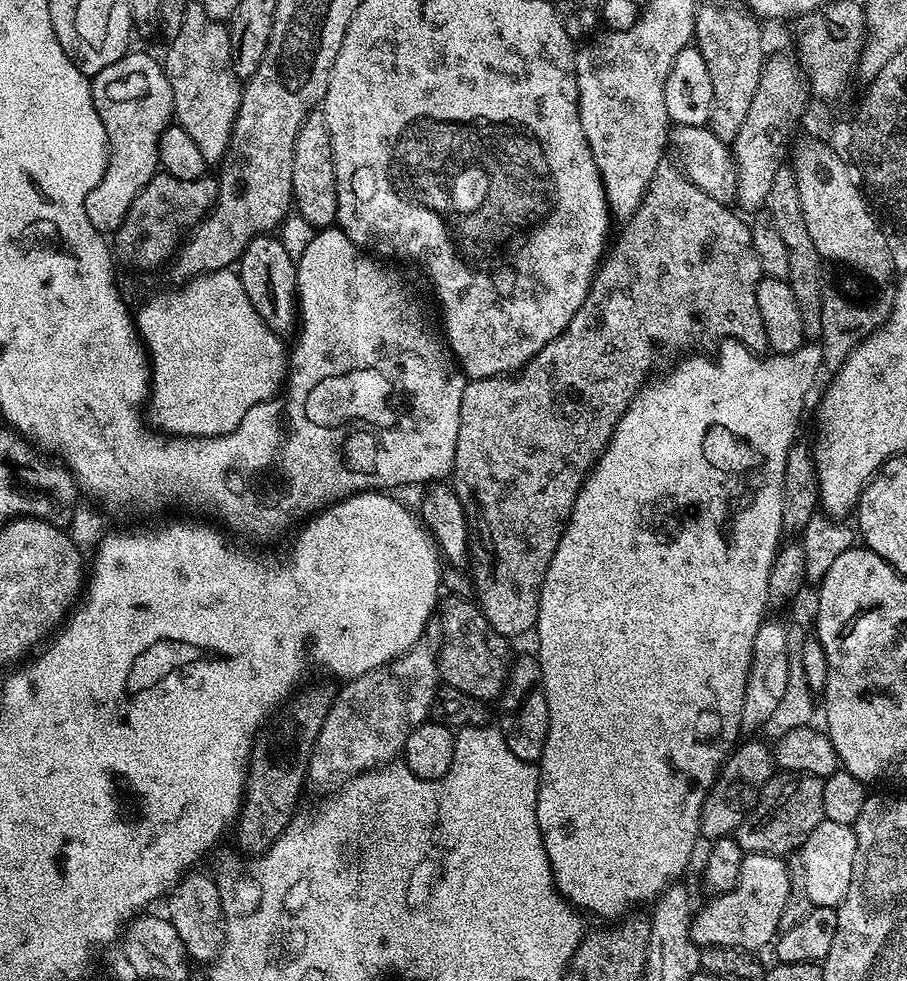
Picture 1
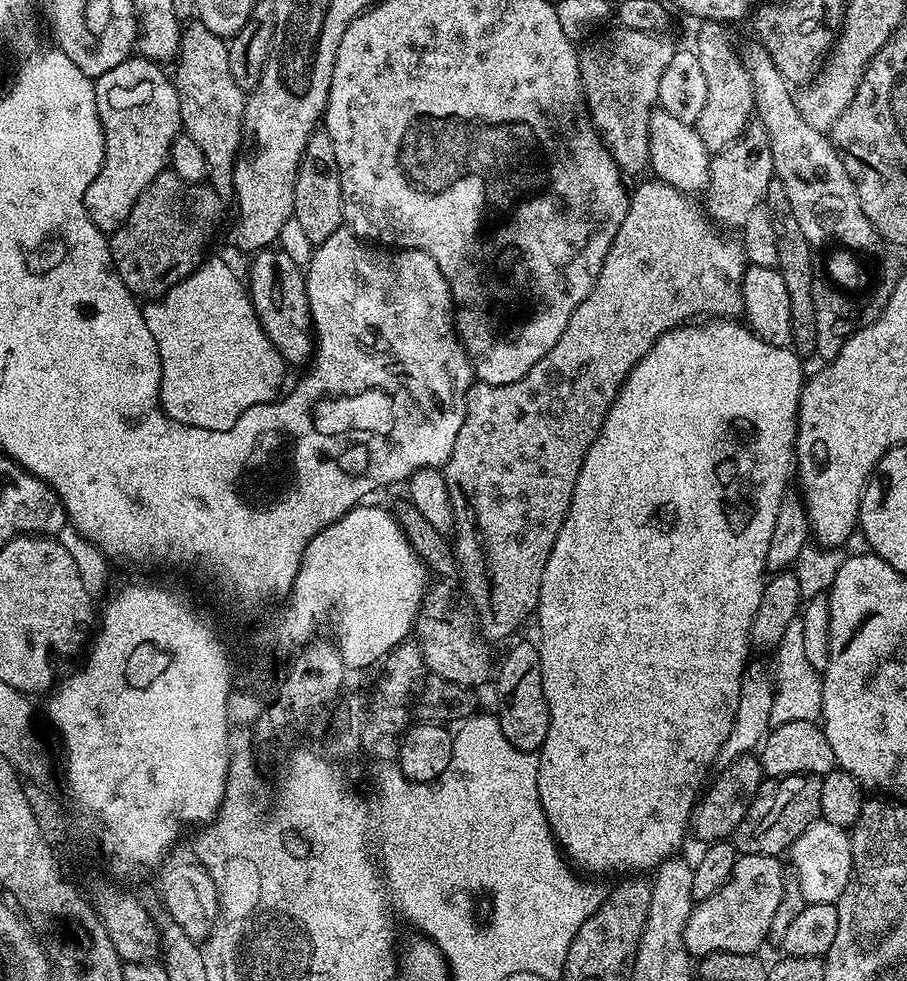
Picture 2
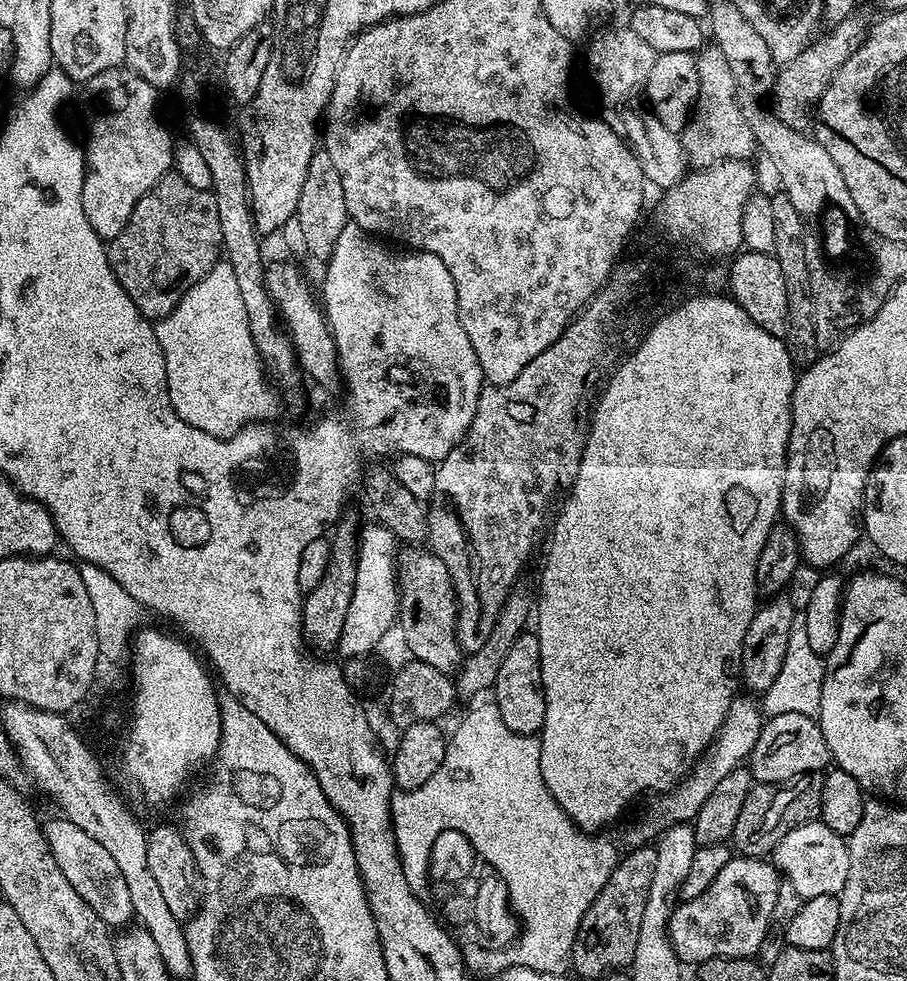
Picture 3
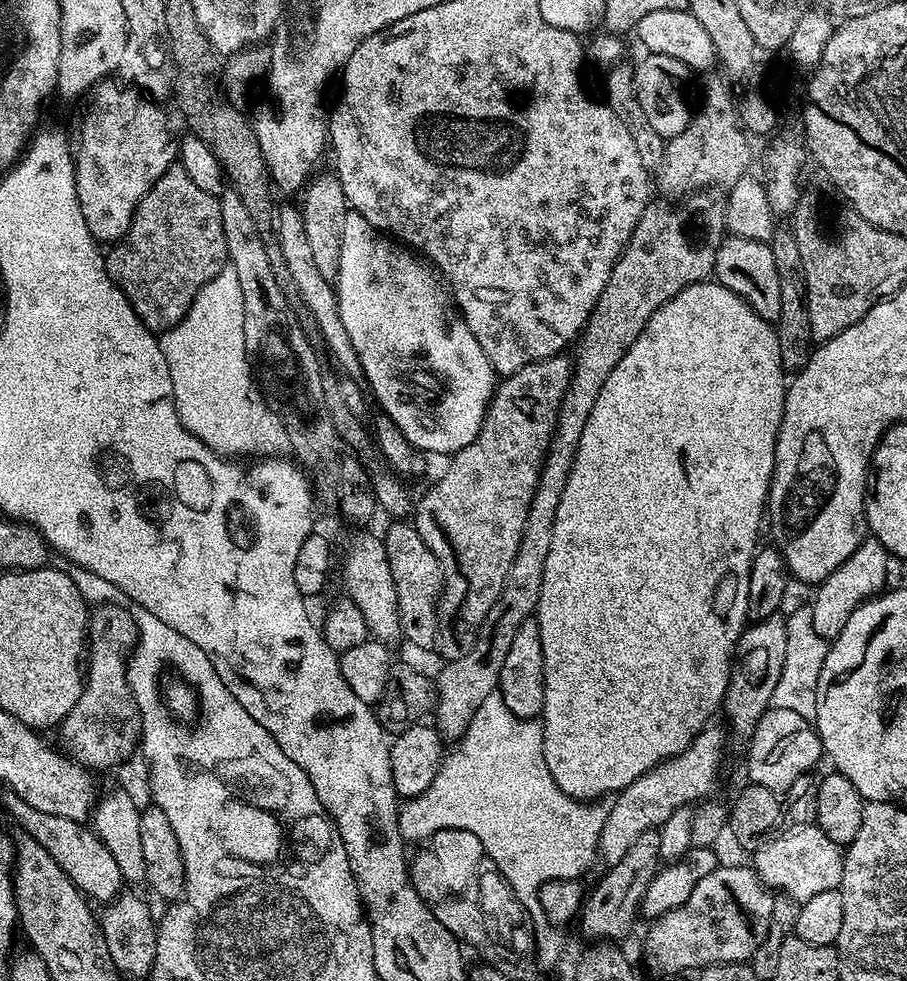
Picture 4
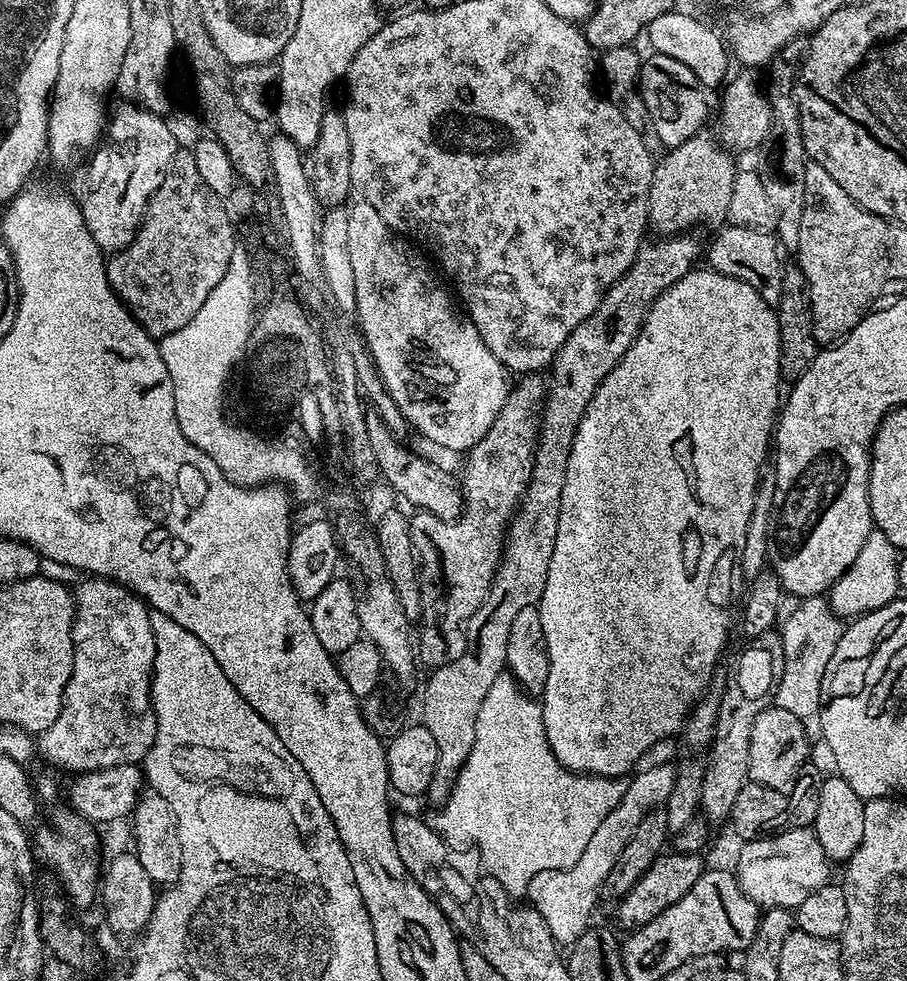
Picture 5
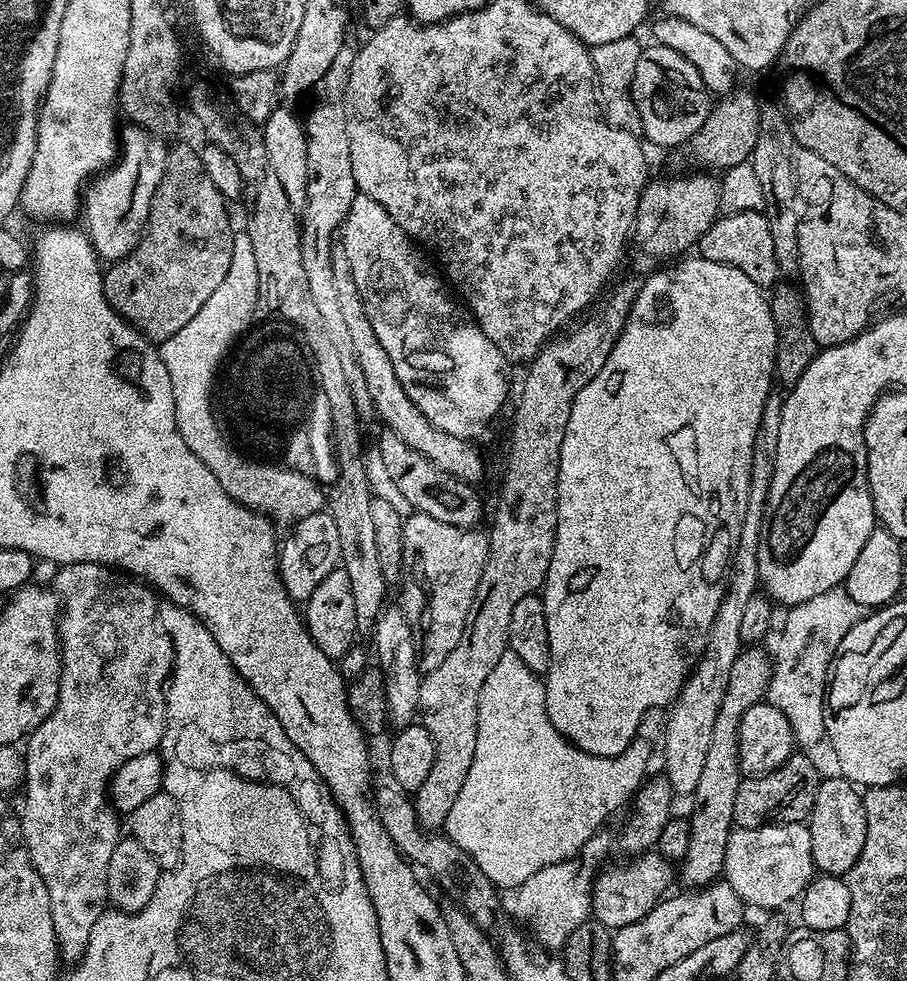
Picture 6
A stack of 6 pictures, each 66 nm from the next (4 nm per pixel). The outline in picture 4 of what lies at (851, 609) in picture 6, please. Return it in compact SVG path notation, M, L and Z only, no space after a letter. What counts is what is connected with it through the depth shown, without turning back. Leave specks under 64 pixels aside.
M811 607L796 608L786 616L786 662L782 662L782 678L774 686L774 698L771 707L782 710L794 710L802 718L815 721L818 710L818 678L826 662L829 641L814 630L814 618Z

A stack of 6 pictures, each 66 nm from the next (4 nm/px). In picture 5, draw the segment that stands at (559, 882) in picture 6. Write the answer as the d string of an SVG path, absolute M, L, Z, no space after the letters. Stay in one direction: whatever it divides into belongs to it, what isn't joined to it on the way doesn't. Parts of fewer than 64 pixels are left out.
M660 764L657 768L639 772L628 780L622 802L614 806L610 814L602 818L602 822L598 822L598 830L594 830L590 842L586 842L582 858L578 858L578 862L574 862L574 866L569 868L542 870L534 874L534 878L528 883L527 903L536 908L542 918L546 918L546 926L550 926L550 934L557 945L564 946L564 943L567 945L575 942L590 927L593 923L592 915L596 912L596 903L602 900L606 878L610 870L614 870L618 854L626 850L626 842L630 842L634 830L638 830L638 822L642 822L642 818L649 816L657 806L667 805L668 796L676 784L677 769L668 764Z

